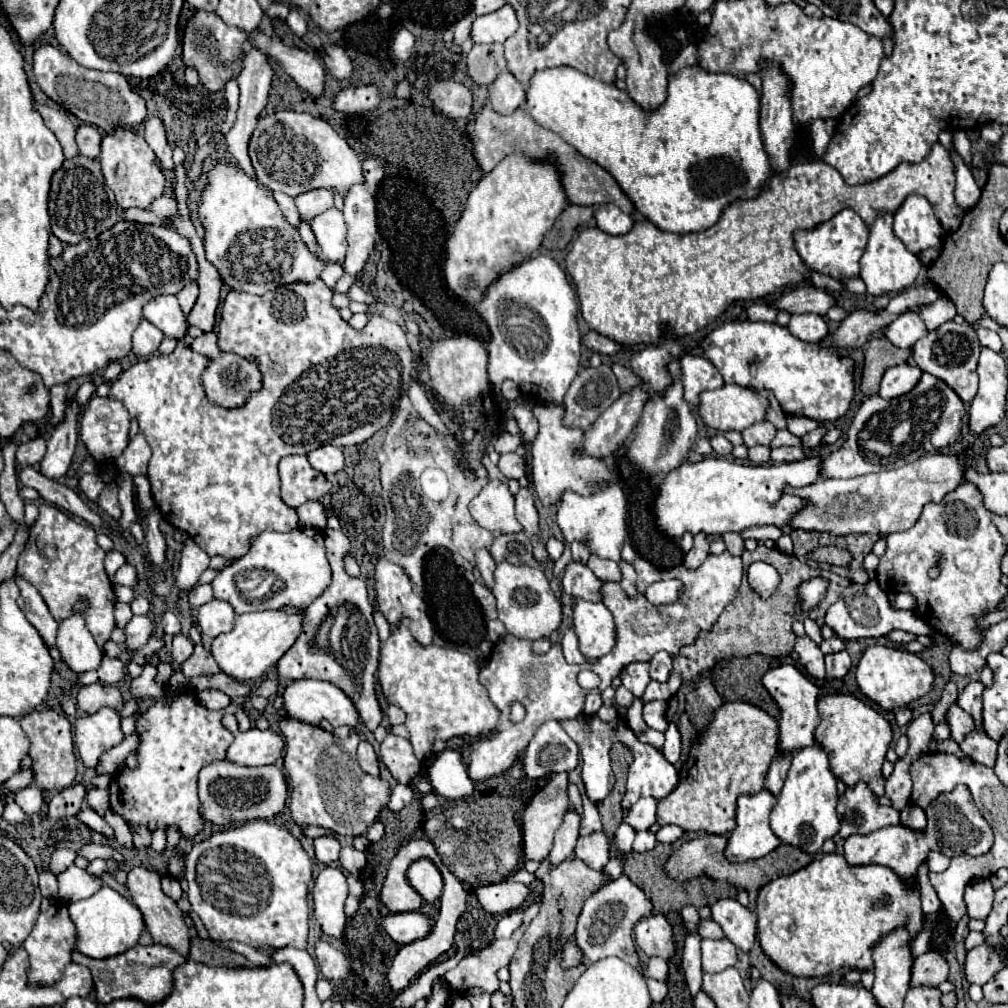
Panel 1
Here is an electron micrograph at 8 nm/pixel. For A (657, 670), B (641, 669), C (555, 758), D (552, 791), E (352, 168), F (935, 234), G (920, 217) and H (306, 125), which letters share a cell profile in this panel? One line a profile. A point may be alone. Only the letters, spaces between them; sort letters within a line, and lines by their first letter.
A
B
C
D
E H
F G

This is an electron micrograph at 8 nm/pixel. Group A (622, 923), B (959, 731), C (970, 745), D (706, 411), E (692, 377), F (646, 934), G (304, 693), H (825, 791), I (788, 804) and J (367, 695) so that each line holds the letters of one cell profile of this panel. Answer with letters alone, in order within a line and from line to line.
A
B
C
D
E
F
G
H I
J

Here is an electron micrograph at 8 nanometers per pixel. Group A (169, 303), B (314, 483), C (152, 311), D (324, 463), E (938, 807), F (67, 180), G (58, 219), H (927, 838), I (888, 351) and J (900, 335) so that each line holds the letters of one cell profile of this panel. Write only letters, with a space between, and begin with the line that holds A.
A C
B
D
E H
F G
I
J

